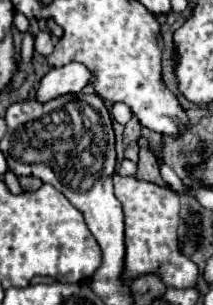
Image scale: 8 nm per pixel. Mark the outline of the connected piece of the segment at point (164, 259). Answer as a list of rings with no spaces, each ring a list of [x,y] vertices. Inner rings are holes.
[[[115,175],[113,183],[115,197],[121,201],[125,213],[125,247],[127,247],[125,279],[131,281],[141,273],[161,273],[161,279],[167,287],[177,289],[193,287],[197,279],[197,265],[177,249],[177,239],[183,225],[181,213],[185,211],[181,197],[167,187],[139,181],[135,177]]]

